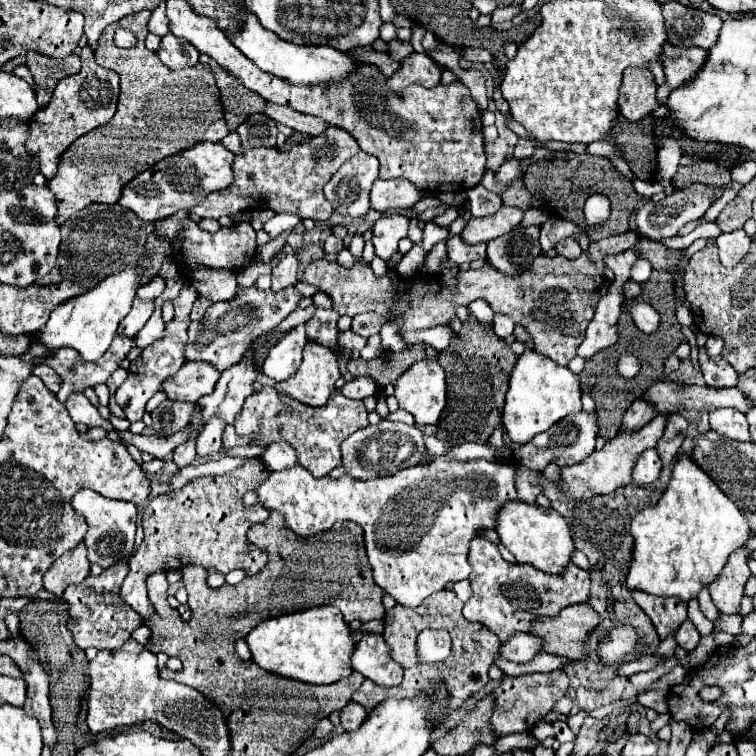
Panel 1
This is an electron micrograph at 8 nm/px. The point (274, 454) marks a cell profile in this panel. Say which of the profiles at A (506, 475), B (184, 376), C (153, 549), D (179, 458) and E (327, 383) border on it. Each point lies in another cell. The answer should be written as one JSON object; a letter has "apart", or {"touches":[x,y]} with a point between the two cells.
{"A":{"touches":[284,468]},"B":"apart","C":{"touches":[264,463]},"D":"apart","E":"apart"}

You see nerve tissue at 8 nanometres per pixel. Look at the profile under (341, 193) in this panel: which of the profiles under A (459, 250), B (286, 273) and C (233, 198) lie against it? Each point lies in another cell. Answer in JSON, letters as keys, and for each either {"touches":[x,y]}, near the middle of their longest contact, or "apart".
{"A":"apart","B":"apart","C":{"touches":[331,177]}}

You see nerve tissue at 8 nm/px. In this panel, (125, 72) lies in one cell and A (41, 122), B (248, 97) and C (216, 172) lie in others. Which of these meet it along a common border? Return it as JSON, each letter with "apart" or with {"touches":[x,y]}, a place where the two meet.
{"A":{"touches":[102,124]},"B":{"touches":[219,97]},"C":{"touches":[161,160]}}

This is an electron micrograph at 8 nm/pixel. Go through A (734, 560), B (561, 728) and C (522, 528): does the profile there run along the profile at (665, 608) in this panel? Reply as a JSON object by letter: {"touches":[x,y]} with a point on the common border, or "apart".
{"A":"apart","B":"apart","C":"apart"}

